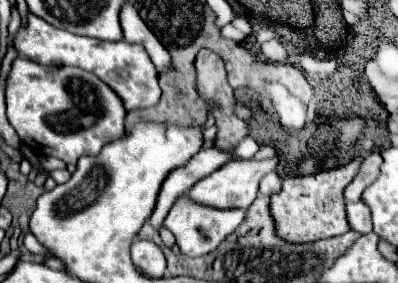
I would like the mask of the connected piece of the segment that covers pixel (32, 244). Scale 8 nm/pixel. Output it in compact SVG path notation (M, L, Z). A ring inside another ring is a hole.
M28 231L26 235L24 235L24 247L28 249L28 251L32 251L32 253L38 253L38 255L44 255L44 257L50 257L50 251Z

